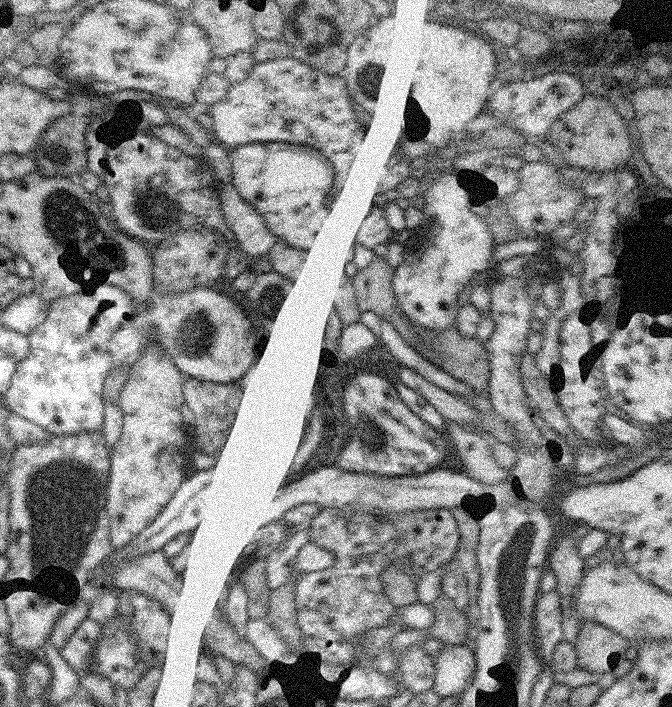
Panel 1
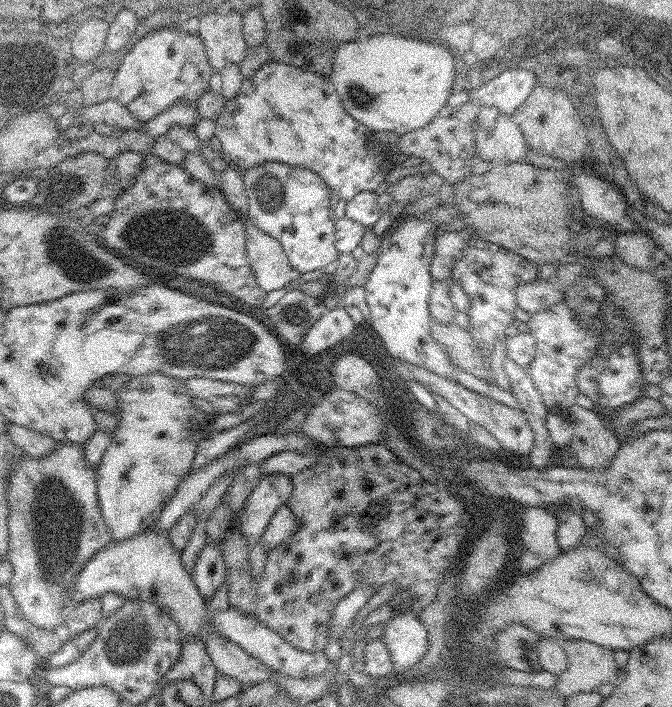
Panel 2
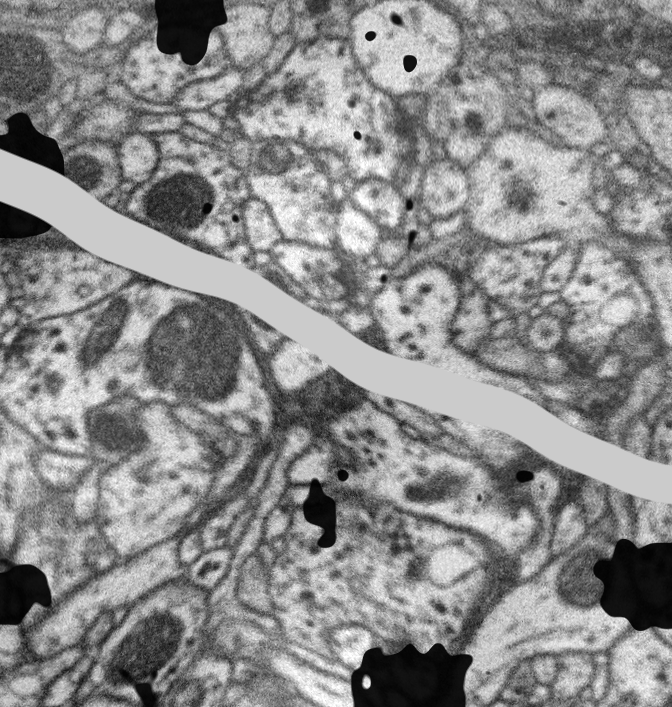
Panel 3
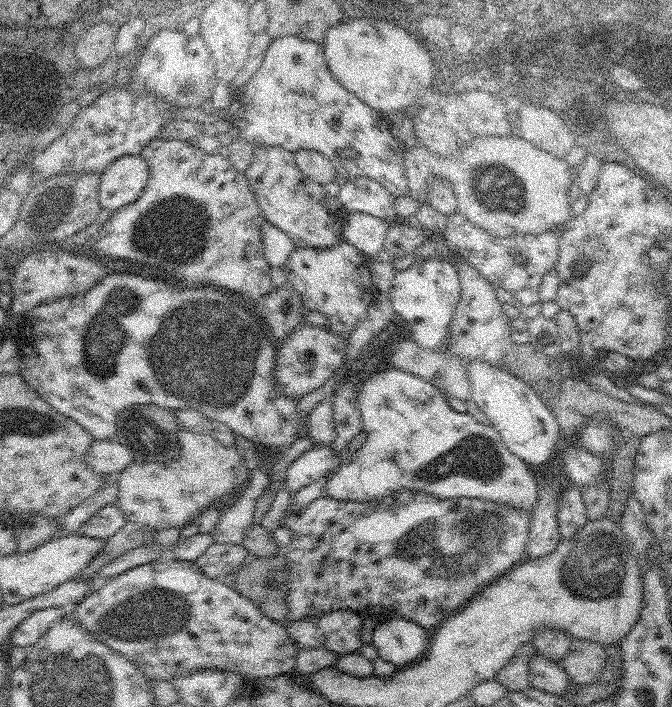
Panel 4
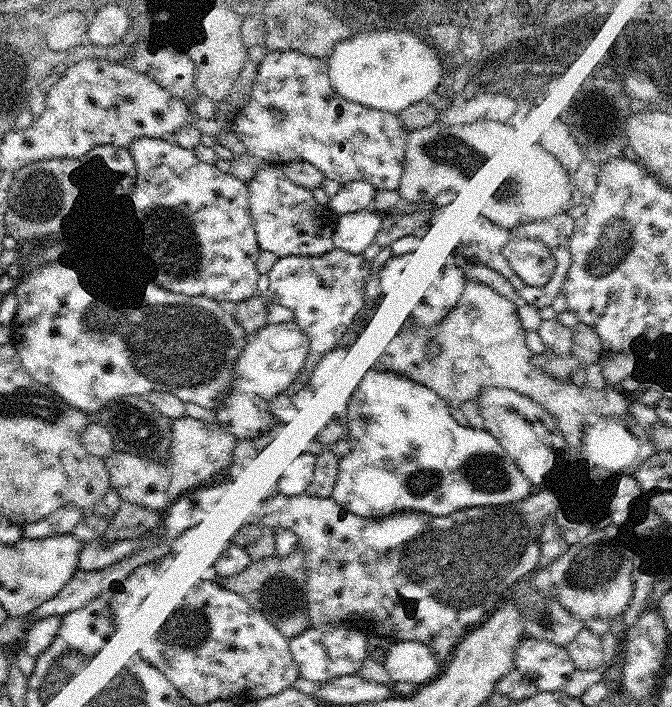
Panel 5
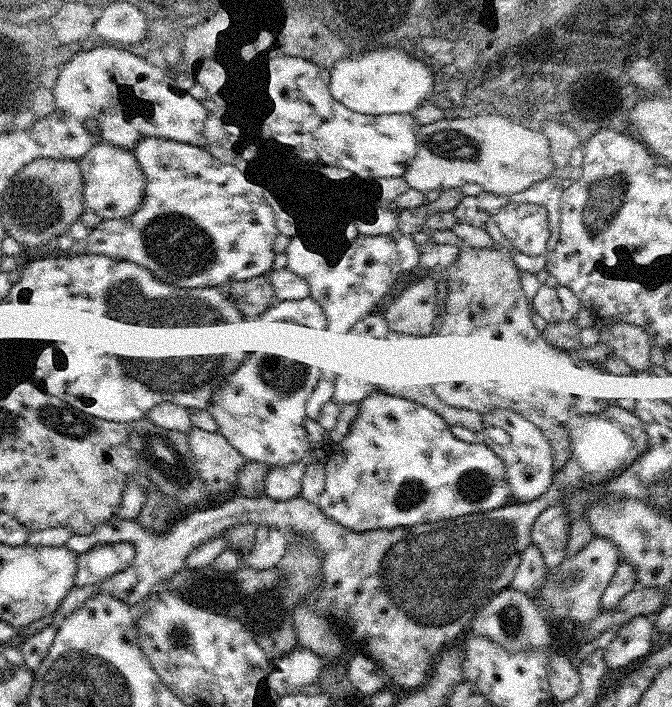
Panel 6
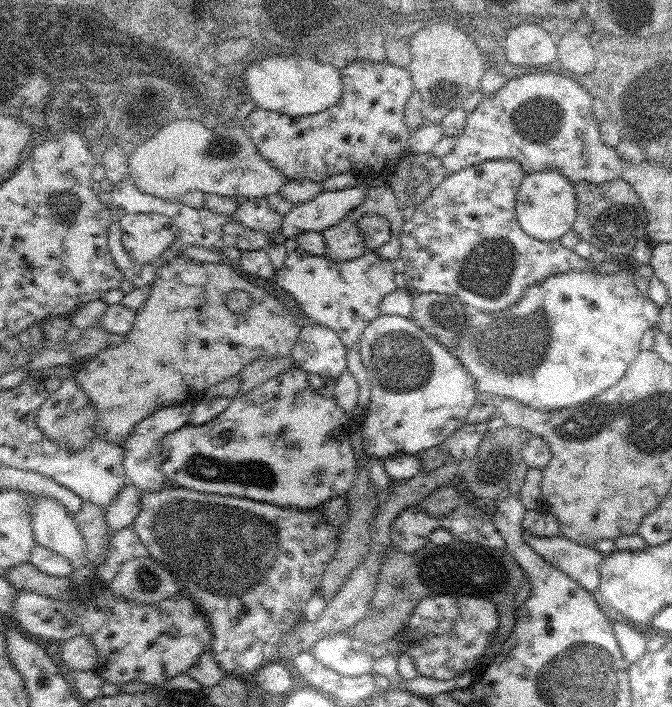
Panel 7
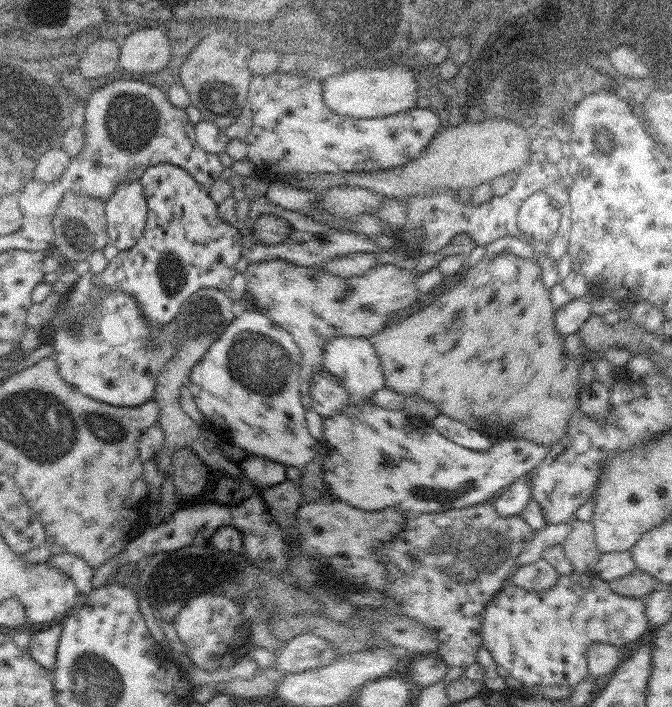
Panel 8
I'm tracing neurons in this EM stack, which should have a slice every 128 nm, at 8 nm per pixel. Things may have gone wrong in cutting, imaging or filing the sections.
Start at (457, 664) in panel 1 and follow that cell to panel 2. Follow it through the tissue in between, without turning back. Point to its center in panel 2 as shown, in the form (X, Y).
(404, 635)

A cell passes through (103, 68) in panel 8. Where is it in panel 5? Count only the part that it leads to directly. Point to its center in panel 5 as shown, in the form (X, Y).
(66, 30)

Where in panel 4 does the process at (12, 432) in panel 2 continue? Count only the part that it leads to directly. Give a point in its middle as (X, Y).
(108, 456)

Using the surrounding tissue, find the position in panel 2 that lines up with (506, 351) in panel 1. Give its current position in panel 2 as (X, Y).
(479, 336)

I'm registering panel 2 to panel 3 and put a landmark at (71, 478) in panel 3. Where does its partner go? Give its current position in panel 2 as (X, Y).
(72, 457)

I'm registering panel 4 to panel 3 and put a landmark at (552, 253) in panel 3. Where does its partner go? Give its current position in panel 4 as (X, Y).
(547, 259)

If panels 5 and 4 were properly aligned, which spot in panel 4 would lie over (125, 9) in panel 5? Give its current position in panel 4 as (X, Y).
(152, 17)

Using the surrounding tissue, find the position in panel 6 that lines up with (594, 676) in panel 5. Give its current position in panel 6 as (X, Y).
(565, 702)

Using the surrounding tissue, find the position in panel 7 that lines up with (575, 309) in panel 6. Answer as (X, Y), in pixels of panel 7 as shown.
(95, 323)

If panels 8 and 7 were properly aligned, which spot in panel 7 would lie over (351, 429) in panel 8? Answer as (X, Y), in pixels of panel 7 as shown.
(320, 408)

